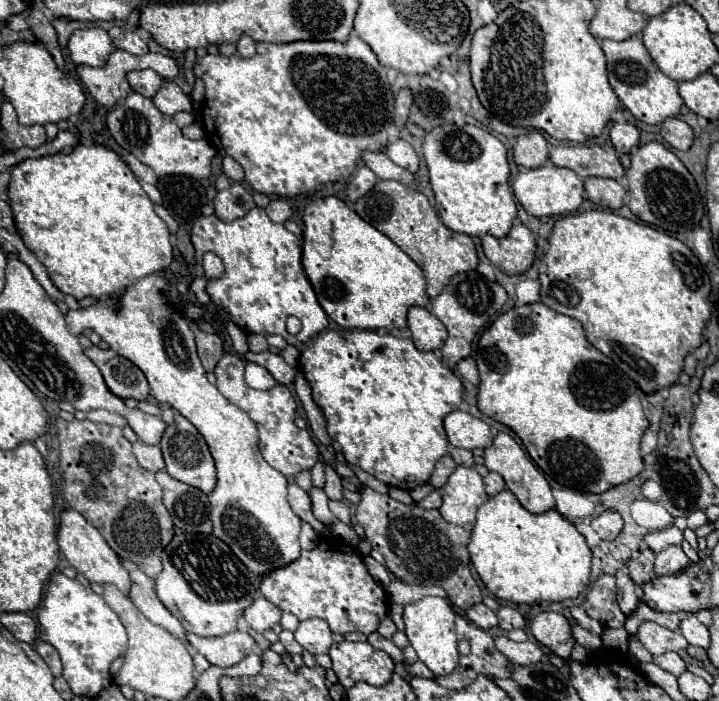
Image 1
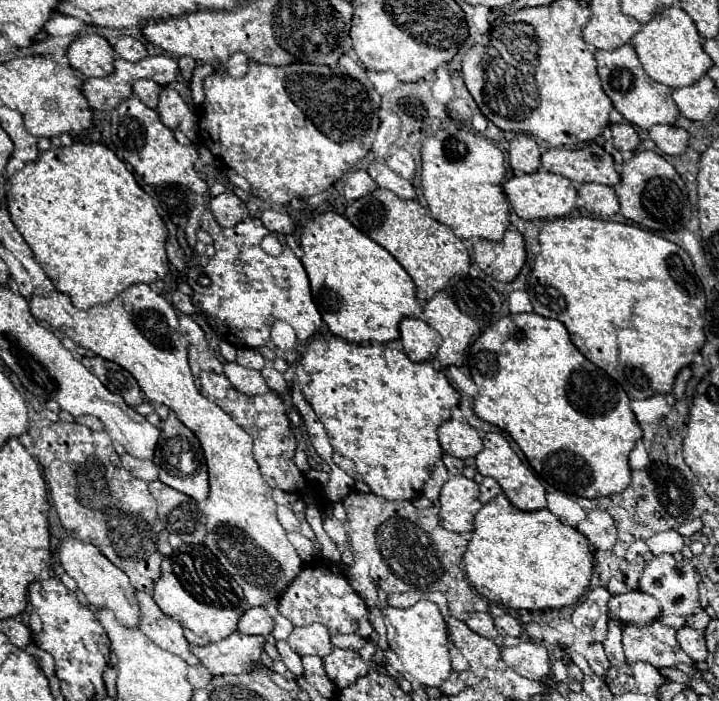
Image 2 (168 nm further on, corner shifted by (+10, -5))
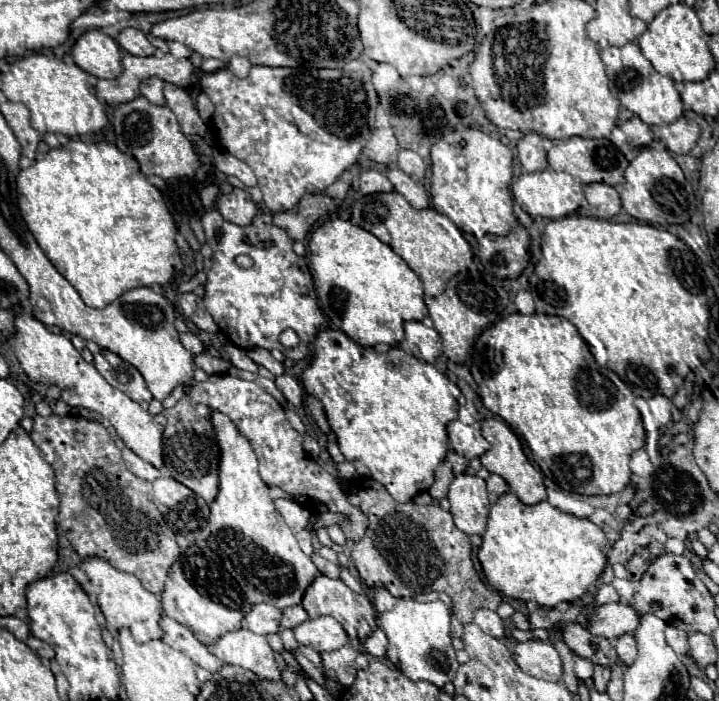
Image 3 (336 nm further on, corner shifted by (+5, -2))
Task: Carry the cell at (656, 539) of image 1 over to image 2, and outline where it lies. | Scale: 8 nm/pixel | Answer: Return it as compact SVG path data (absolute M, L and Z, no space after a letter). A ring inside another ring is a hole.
M661 531L661 533L655 533L653 537L647 539L647 547L653 555L673 555L677 551L683 549L683 537L677 533L677 531Z

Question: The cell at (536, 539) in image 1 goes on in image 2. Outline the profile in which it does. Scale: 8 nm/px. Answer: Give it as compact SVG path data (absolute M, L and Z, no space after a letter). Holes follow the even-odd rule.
M497 495L493 501L485 503L473 519L473 531L465 551L465 573L479 595L491 603L531 611L565 607L575 603L591 581L591 547L575 527L561 523L551 511L519 511L503 495Z

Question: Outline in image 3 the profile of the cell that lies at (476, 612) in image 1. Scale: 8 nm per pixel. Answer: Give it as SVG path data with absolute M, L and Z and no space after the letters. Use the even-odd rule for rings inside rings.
M476 610L474 612L474 622L490 636L494 638L504 638L504 624L502 624L502 618L494 612L494 610Z

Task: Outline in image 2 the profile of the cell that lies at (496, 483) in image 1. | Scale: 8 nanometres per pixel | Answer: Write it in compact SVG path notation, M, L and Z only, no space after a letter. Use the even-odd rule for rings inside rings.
M485 477L483 483L479 485L479 501L481 503L487 503L489 499L493 499L499 493L501 493L501 487L491 477Z

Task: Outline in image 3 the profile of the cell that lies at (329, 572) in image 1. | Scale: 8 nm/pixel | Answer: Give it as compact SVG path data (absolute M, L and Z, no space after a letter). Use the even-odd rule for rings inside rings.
M318 576L308 586L308 590L302 598L302 606L310 614L310 618L318 618L318 616L324 616L324 614L336 618L342 624L342 628L346 630L346 634L350 638L358 638L360 642L376 628L376 620L374 620L376 610L374 610L372 602L366 596L352 592L342 580L332 580L328 576Z

